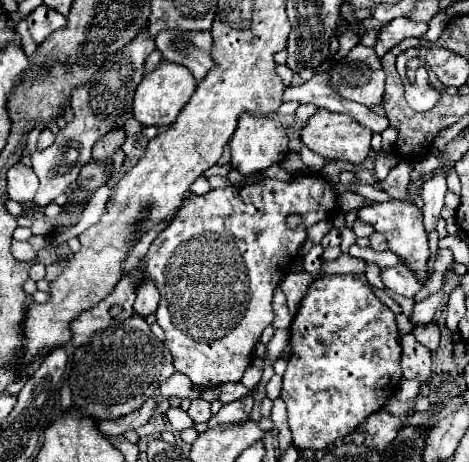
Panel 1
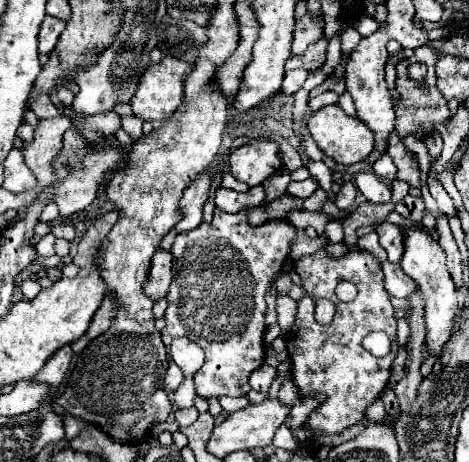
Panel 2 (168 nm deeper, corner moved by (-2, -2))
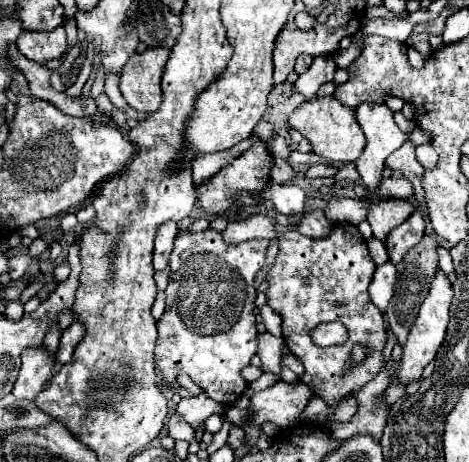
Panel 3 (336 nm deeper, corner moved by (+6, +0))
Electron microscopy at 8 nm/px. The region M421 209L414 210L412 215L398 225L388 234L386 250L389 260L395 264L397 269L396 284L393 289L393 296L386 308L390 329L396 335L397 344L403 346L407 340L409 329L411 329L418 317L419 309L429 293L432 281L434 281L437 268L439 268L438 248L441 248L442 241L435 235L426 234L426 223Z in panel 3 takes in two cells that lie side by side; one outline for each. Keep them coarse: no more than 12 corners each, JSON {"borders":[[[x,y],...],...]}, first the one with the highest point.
{"borders":[[[421,209],[388,234],[392,264],[426,236]],[[426,235],[395,263],[390,329],[403,346],[439,268]]]}

